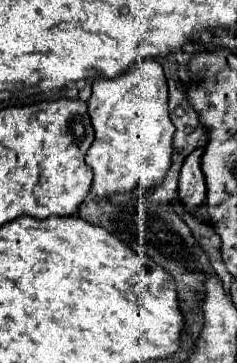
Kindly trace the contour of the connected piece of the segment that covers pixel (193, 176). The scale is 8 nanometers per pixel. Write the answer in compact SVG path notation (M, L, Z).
M195 149L183 163L179 175L179 201L187 211L195 211L205 201L205 175L201 171L201 155L203 149Z

